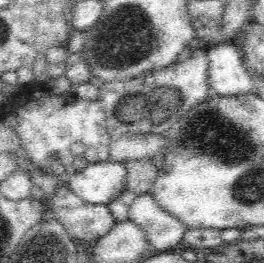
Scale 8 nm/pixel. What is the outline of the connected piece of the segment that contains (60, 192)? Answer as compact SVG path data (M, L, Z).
M65 184L63 187L56 187L54 194L45 201L50 216L56 219L76 242L93 242L104 236L117 222L112 216L108 205L85 203L79 196L76 196Z

